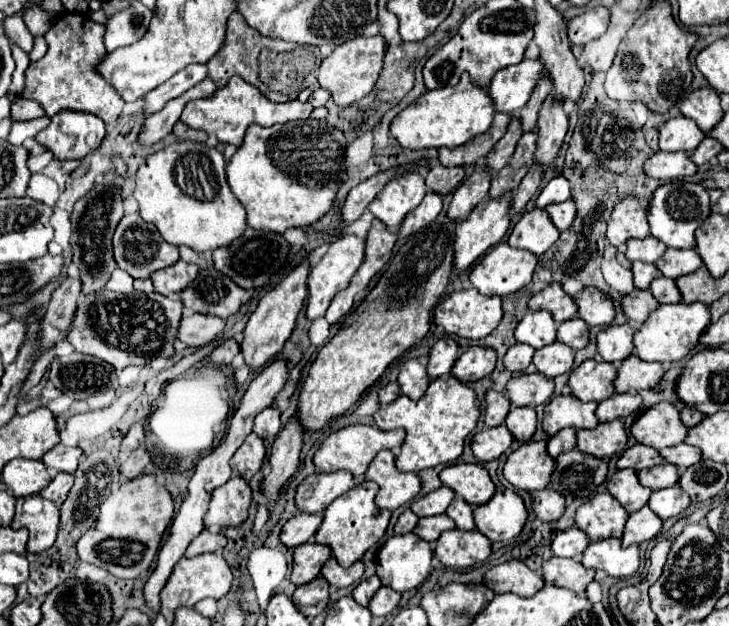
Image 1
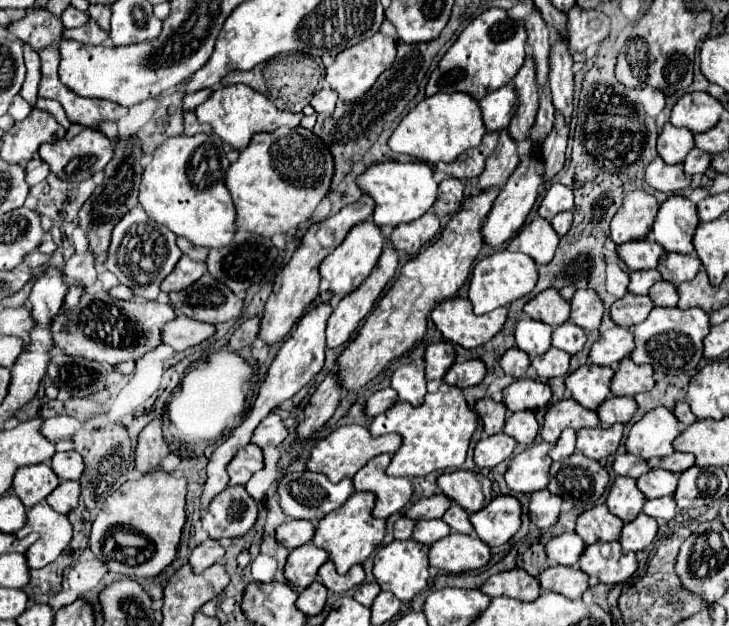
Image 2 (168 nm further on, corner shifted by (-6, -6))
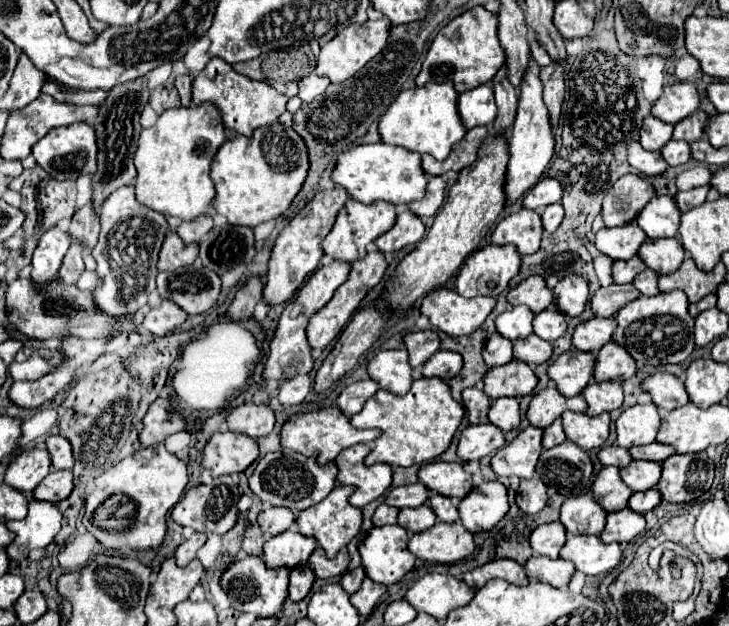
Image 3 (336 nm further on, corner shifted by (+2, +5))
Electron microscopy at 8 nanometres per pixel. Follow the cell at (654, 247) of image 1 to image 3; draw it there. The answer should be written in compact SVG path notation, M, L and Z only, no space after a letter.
M631 222L617 228L601 228L597 232L595 246L599 252L611 256L613 260L629 260L637 256L645 240L645 232L637 226L637 222Z

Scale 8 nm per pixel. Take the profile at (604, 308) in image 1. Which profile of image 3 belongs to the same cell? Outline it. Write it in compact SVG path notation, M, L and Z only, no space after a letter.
M579 274L565 276L555 288L555 298L557 298L557 308L565 312L567 316L579 316L585 310L589 292L587 292L587 280Z

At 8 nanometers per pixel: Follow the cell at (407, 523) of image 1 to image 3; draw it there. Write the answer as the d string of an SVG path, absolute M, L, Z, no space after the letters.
M381 504L375 514L373 514L373 524L375 526L385 526L385 524L397 524L397 514L399 510L397 508L391 508L387 504Z

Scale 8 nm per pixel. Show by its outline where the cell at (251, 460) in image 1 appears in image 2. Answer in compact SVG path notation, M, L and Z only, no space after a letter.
M249 443L247 447L239 449L227 465L229 485L245 485L253 473L263 469L263 451Z

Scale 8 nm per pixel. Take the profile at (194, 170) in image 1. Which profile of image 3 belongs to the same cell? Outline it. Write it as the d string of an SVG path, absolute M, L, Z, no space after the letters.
M209 102L165 110L157 124L145 128L139 136L135 154L137 200L147 208L155 208L163 216L175 216L185 222L209 214L215 198L215 188L209 176L211 160L225 140L221 116Z

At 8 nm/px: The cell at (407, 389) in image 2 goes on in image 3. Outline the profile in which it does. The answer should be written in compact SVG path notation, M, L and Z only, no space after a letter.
M407 350L377 352L369 364L369 376L379 384L379 388L399 396L409 392L413 382L411 372Z

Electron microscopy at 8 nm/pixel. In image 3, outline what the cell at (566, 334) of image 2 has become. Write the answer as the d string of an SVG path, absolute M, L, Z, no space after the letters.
M547 308L547 310L539 312L533 320L533 332L547 342L555 342L557 338L561 338L567 332L565 314L557 312L557 308Z

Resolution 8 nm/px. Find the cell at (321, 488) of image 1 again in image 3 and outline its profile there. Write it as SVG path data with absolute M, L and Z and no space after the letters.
M279 450L279 452L269 452L259 460L253 476L249 478L249 486L265 504L285 506L297 514L305 508L319 504L335 488L335 480L337 480L335 462L319 466L313 458L307 458L299 452Z

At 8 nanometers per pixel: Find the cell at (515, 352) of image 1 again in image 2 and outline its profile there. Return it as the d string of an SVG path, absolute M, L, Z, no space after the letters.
M513 347L513 349L507 349L503 353L499 365L505 371L505 375L515 377L515 379L521 379L521 377L525 377L525 371L531 365L531 361L529 361L529 355L525 355L521 349Z

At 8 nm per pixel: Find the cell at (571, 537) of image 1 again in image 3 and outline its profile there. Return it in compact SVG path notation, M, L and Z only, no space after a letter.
M561 522L541 524L529 536L534 553L549 558L559 558L559 550L563 548L565 540L567 540L567 532Z

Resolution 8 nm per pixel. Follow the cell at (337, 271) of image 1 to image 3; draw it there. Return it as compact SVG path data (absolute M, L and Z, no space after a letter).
M349 200L339 210L339 216L337 216L337 222L335 222L333 230L321 242L323 254L327 254L327 256L331 256L335 260L345 260L347 264L357 262L359 258L363 258L367 254L367 246L371 242L375 242L375 238L379 238L383 232L387 232L393 226L395 216L397 216L397 210L395 210L393 204L375 202L375 204L367 206L367 204L361 204L357 200Z

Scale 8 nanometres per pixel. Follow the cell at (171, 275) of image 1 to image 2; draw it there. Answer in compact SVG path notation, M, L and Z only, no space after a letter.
M183 255L177 261L175 269L161 283L161 291L165 291L165 293L181 291L181 289L189 287L191 283L195 283L203 273L207 273L207 267L205 267L203 261L193 261L187 255Z

